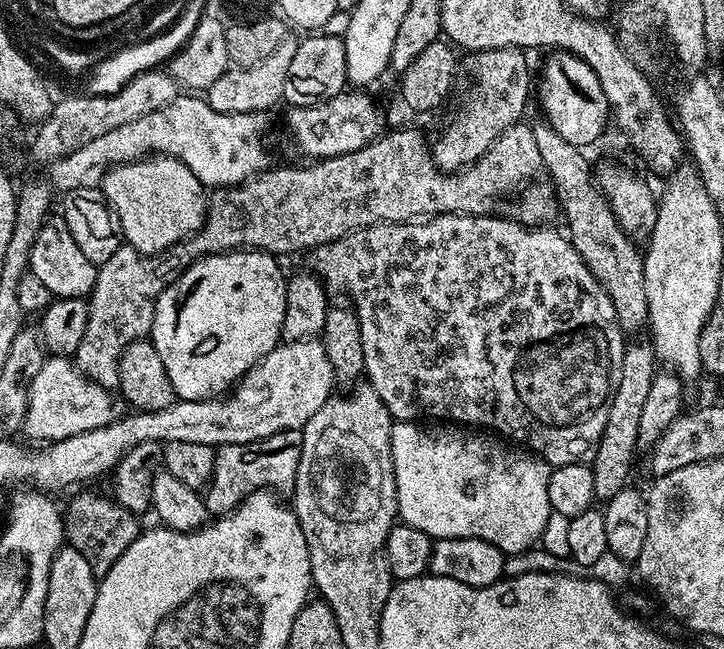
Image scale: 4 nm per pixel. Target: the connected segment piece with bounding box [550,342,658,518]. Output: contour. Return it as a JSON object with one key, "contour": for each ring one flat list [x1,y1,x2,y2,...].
{"contour":[[629,343,622,354,622,374,616,383,616,389,610,402,609,425,602,437,602,443,596,449,594,467,596,476,588,464,561,464,553,467,550,474,550,506,553,512,569,518,582,514,582,510,593,507,596,496,596,480,600,484,623,485,628,476,628,467,632,464,632,452,637,451,636,434,633,426,642,415,642,402,646,402,650,382,654,382,658,371,656,352,651,343]]}

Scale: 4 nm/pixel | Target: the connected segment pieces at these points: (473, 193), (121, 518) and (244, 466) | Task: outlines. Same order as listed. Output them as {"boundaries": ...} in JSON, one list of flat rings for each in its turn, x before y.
{"boundaries":[[[521,122,510,126,499,138,494,142,494,146,490,146,490,150,486,150,486,154,482,154,482,158,478,158,468,168,462,168,459,172,442,172,437,168,436,163,432,161,432,153,430,151,429,141,424,141,424,136,416,128,400,128,397,132,391,130,385,131,376,137,375,140,369,142,368,145,362,146,360,150,354,153,346,153,336,157,326,157,317,159,315,162,309,163,309,168,275,168,269,166,263,172,259,172,256,176,252,176,249,180,243,180,241,184,231,184,225,188,217,188,208,196,208,214,204,219,204,225,198,229,194,235,187,236,185,240,179,240,174,246,170,246,165,252,139,252,133,248,122,246,118,250,114,250,114,254,110,254,110,258,106,258,106,262,99,265,96,270,96,284,93,286,88,300,88,318,86,320,86,334,82,334,82,343,78,345,78,350,74,357,74,363,80,369,83,376,89,376,94,382,98,382,103,388,112,390,119,385,120,382,120,359,126,350,126,346,130,346,135,340,143,340,151,333,152,323,154,322,154,310,156,309,156,299,158,299,169,284,181,276,191,264,198,262,203,256,217,256,223,252,239,252,241,250,251,250,254,252,270,252,273,254,281,254,280,252,304,252,314,248,321,248,324,244,329,244,335,240,342,239,352,232,357,232,363,228,369,228,375,224,406,224,409,222,419,221,421,218,431,218,434,216,483,216,491,213,492,208,499,202,503,196,508,196,511,192,519,193,533,179,532,175,537,171,541,171,542,165,540,155,538,154,538,146,534,142,534,134,532,133,532,124]],[[80,490,76,497,63,509,65,541,86,562,90,562,90,570,97,578,102,578,114,566,114,562,129,546,134,543,142,531,137,517,128,508,117,504,111,495,99,496,96,492]],[[286,430,270,434,270,438,262,438,258,442,227,444,217,448,212,481,203,493,209,517,219,518,228,515,252,492,271,490,276,494,291,493,296,486,303,437,303,431]]]}

